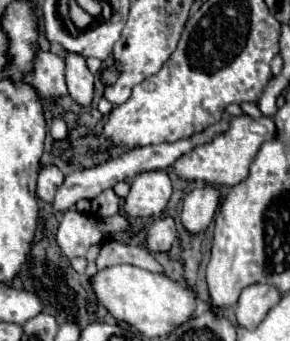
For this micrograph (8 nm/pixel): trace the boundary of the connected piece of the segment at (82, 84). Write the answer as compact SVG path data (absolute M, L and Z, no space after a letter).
M66 55L66 85L70 97L80 107L90 107L94 99L94 77L86 67L86 59L82 55Z

